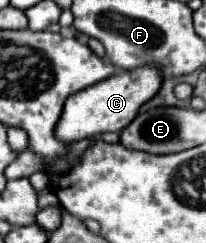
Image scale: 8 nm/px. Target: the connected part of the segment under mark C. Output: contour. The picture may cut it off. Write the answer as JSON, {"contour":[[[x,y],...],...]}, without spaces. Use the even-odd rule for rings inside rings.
{"contour":[[[138,67],[138,69],[122,71],[122,73],[112,75],[110,79],[90,85],[88,89],[82,89],[66,99],[64,111],[58,119],[54,135],[62,143],[72,143],[80,139],[98,137],[106,131],[120,133],[126,125],[134,121],[140,105],[144,105],[158,93],[160,85],[162,85],[162,77],[154,67]]]}

